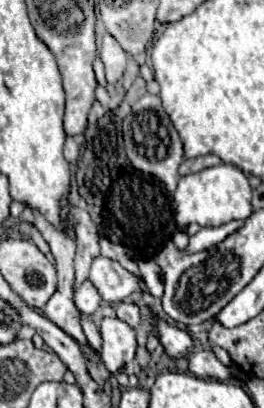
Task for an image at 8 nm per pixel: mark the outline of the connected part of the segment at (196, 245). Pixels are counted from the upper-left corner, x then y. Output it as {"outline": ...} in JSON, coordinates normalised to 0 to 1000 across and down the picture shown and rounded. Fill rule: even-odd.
{"outline":[[[871,542],[856,551],[833,551],[833,556],[811,556],[811,561],[758,561],[742,576],[720,581],[712,591],[712,605],[689,610],[689,620],[750,620],[750,615],[780,615],[826,596],[841,596],[879,566],[902,566],[909,556],[924,551],[924,542]]]}

